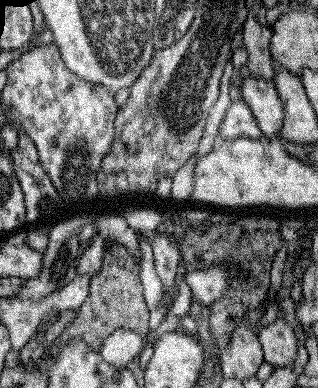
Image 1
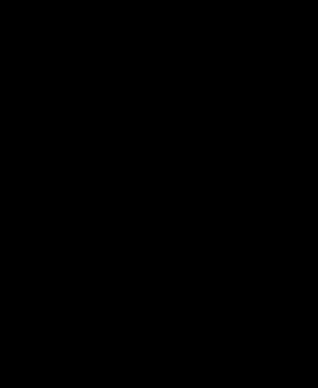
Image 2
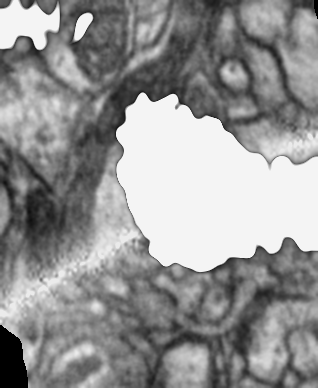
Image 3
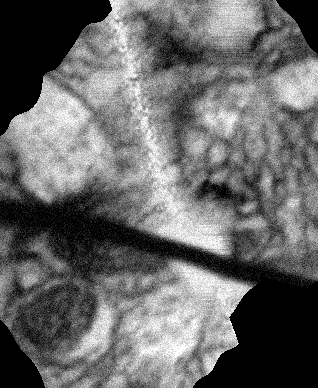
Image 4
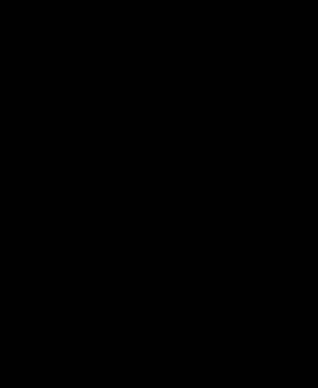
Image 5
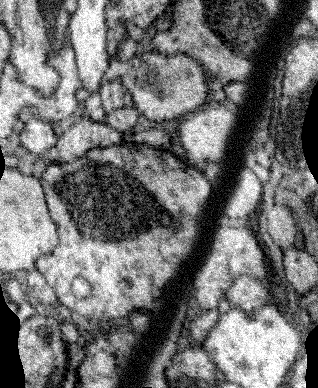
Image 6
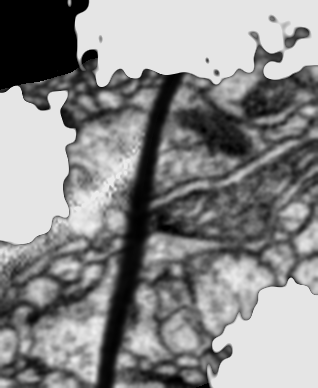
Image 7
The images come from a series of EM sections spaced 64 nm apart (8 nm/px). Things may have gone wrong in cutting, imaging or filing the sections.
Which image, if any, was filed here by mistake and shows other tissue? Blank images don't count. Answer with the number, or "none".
6

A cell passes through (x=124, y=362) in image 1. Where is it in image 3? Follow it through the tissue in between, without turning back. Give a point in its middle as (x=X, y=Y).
(x=137, y=340)

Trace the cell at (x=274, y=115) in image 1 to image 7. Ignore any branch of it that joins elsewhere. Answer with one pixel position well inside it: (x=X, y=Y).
(x=294, y=217)

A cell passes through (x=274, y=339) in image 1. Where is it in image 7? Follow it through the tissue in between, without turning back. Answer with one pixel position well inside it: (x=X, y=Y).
(x=58, y=387)

